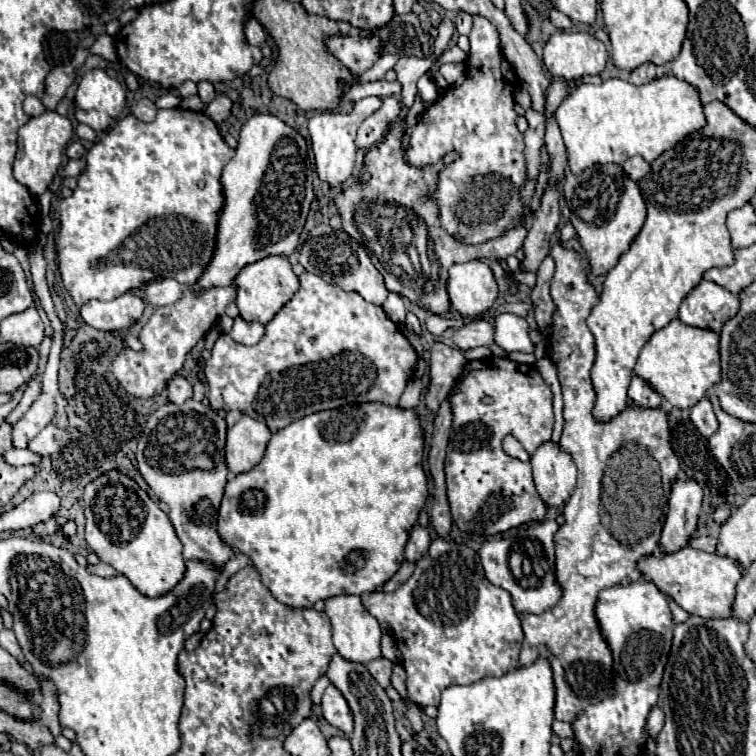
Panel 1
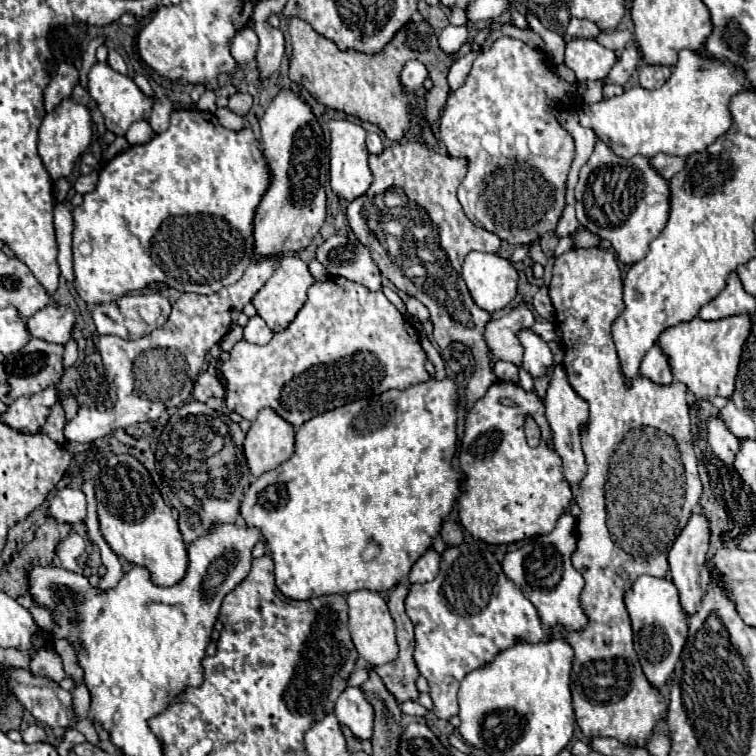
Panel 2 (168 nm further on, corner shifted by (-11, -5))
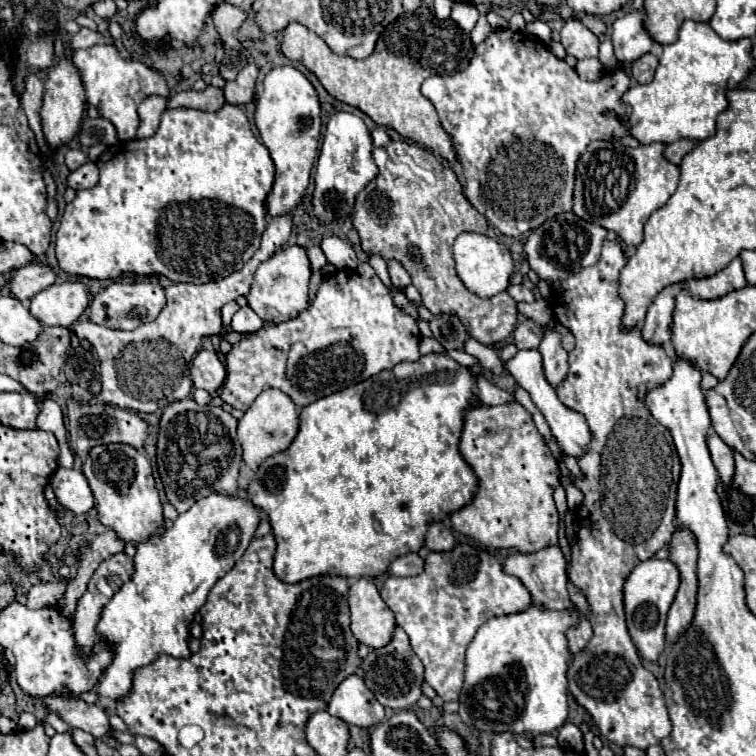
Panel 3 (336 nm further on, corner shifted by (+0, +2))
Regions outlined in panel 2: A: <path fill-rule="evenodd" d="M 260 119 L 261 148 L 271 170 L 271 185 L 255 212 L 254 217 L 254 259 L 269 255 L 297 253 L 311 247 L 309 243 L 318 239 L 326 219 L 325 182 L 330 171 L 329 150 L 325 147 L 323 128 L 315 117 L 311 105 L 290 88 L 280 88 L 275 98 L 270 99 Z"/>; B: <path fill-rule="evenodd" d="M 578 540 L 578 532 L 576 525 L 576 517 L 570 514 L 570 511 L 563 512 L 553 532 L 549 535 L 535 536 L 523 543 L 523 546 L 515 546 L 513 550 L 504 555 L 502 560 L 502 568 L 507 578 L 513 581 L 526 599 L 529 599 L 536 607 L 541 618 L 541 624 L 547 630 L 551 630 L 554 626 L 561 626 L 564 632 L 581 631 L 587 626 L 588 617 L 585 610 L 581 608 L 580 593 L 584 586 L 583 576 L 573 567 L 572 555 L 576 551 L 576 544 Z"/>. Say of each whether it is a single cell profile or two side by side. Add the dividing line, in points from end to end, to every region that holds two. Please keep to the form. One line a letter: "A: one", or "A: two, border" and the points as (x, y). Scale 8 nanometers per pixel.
A: one
B: one

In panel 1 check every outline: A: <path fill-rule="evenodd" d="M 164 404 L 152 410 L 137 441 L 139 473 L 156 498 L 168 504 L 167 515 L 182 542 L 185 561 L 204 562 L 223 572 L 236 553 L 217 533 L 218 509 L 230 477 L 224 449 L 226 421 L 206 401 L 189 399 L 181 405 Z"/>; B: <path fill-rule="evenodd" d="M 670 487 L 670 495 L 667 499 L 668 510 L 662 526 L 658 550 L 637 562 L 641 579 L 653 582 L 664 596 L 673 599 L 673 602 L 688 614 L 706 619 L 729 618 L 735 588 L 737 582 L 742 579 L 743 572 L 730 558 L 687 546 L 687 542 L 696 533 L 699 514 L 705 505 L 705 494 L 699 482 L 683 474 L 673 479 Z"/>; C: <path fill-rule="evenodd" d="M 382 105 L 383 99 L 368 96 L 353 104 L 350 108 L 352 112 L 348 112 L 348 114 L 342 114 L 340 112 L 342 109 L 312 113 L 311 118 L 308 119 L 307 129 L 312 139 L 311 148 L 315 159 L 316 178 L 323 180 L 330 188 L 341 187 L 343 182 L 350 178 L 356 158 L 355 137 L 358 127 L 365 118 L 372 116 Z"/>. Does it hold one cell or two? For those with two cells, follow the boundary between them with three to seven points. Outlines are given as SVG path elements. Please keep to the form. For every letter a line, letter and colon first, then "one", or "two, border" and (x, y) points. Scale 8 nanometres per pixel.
A: one
B: two, border (686, 545), (674, 551), (663, 552), (658, 550)
C: one

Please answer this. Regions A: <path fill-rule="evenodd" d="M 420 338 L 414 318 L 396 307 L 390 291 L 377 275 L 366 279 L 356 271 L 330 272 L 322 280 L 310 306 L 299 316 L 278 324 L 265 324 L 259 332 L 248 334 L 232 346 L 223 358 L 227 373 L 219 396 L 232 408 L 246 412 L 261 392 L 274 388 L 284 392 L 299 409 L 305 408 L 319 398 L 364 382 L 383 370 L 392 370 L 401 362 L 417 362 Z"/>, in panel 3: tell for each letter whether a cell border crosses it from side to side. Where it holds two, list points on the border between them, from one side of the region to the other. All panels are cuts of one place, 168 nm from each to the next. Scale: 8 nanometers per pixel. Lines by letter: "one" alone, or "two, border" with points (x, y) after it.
A: one

